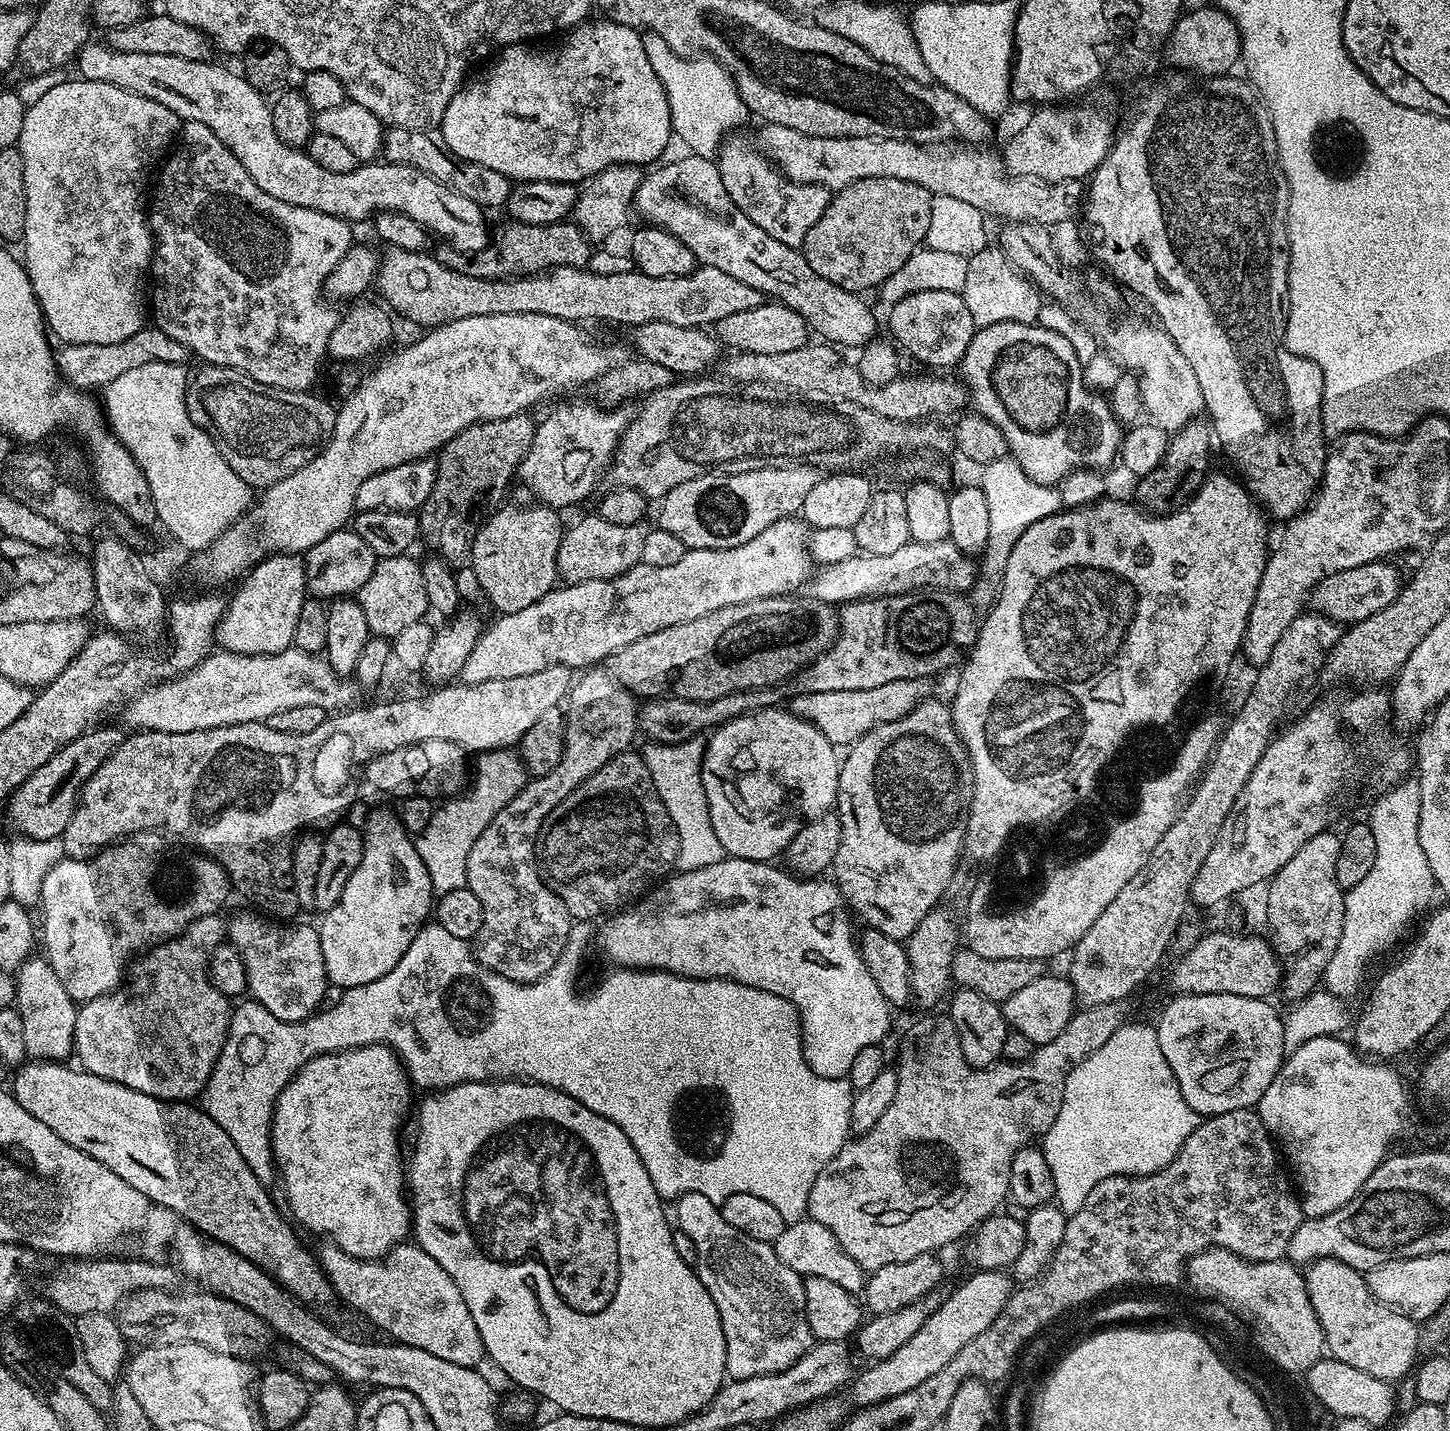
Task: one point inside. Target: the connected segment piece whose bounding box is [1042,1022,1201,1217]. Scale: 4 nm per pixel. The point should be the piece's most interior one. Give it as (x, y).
(1123, 1114)

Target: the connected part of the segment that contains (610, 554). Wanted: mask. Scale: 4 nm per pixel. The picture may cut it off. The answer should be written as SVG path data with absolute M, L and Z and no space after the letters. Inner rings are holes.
M599 514L582 517L573 528L571 525L571 527L565 531L562 542L558 546L556 571L559 579L563 581L564 584L577 584L578 582L586 582L590 579L588 568L612 568L608 570L632 568L635 564L640 563L642 538L646 538L648 530L649 525L644 522L631 524L630 526L614 526L614 522L606 522Z

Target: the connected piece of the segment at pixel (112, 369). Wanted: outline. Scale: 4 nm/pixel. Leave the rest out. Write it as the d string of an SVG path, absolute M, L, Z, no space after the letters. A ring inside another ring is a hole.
M145 326L138 330L138 334L130 334L130 338L126 338L126 342L106 342L106 346L98 346L97 344L65 344L55 353L56 369L60 375L64 377L68 383L73 384L76 388L85 390L102 390L110 382L114 382L114 378L126 374L126 370L135 370L138 366L146 366L146 362L166 362L167 364L184 364L189 359L190 353L186 346L182 346L182 342L174 342L174 338L170 338L170 334L166 334L162 329L155 326Z

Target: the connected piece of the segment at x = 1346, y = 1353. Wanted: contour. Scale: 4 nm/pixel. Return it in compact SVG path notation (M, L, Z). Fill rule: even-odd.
M1314 1260L1307 1265L1304 1272L1304 1285L1310 1294L1314 1314L1318 1314L1318 1322L1324 1331L1324 1342L1331 1359L1346 1362L1346 1366L1355 1366L1365 1374L1374 1374L1374 1378L1382 1378L1389 1382L1399 1382L1413 1371L1418 1360L1416 1351L1422 1348L1421 1329L1417 1321L1374 1298L1374 1294L1368 1289L1365 1273L1346 1266L1346 1262Z

